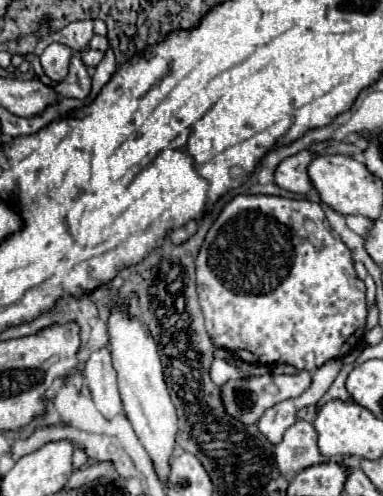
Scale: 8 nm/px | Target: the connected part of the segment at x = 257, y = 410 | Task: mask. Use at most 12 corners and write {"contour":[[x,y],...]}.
{"contour":[[310,373],[246,375],[220,387],[224,411],[254,425],[300,397]]}

